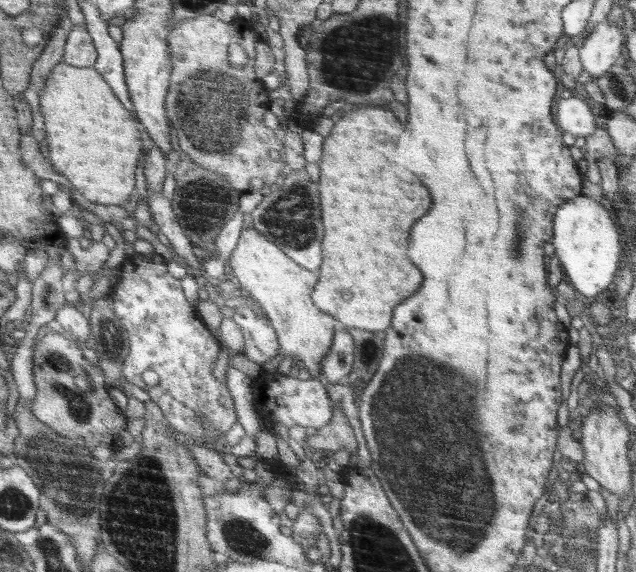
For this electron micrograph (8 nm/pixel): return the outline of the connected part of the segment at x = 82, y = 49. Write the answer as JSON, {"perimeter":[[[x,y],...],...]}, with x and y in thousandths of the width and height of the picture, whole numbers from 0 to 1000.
{"perimeter":[[[119,45],[105,75],[102,108],[119,117],[149,117],[156,91],[143,54],[132,45]]]}

